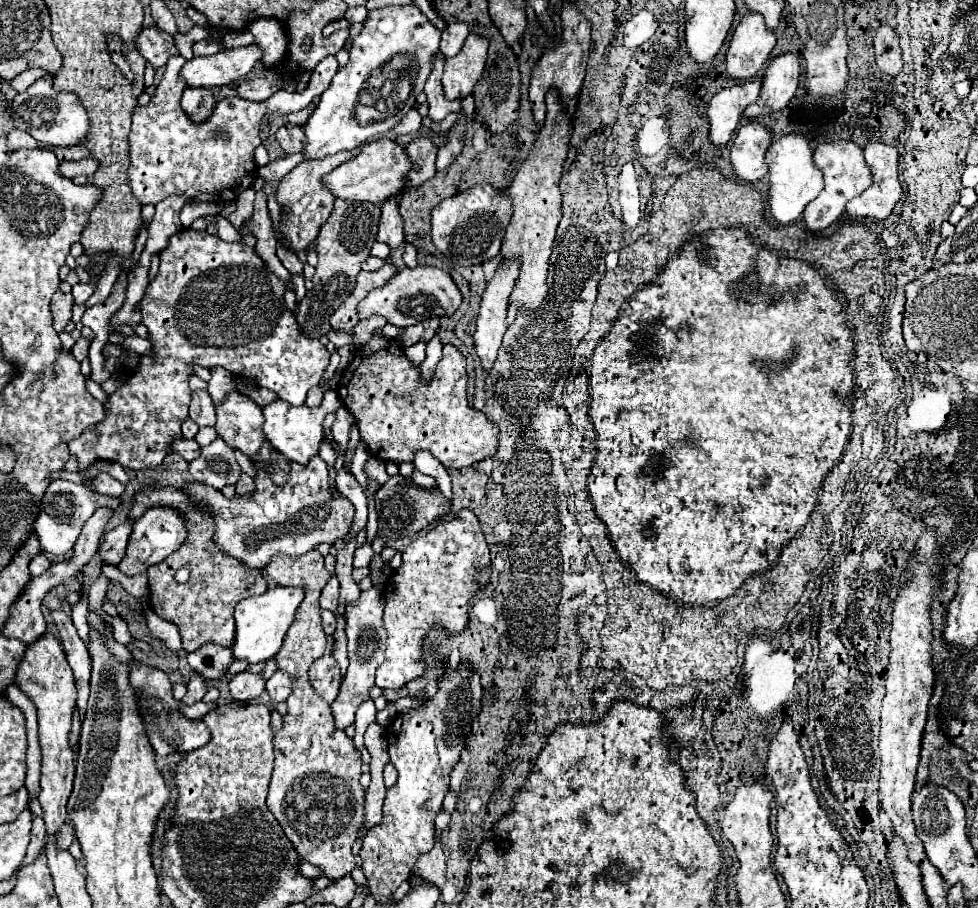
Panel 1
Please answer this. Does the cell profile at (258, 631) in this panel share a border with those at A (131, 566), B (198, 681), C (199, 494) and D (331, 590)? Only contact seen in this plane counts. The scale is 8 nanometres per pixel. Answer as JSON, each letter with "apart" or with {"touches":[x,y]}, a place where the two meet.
{"A":"apart","B":"apart","C":"apart","D":"apart"}

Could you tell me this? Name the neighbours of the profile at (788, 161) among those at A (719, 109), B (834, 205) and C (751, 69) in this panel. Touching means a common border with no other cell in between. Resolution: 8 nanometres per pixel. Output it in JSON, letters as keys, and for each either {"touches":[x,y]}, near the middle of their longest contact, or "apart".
{"A":"apart","B":{"touches":[822,186]},"C":"apart"}

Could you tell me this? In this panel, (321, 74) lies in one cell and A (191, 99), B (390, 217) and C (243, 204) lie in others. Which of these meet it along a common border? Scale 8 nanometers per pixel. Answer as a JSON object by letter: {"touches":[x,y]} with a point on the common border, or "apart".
{"A":{"touches":[189,114]},"B":"apart","C":{"touches":[241,192]}}

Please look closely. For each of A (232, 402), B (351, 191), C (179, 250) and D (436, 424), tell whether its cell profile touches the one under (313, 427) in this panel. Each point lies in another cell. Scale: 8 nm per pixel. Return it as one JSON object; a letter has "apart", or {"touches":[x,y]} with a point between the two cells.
{"A":{"touches":[262,424]},"B":"apart","C":{"touches":[291,403]},"D":{"touches":[339,397]}}

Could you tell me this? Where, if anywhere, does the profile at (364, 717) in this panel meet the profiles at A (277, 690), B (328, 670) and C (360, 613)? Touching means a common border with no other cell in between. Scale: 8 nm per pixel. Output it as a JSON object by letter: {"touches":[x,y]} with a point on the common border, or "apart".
{"A":"apart","B":"apart","C":{"touches":[357,709]}}

